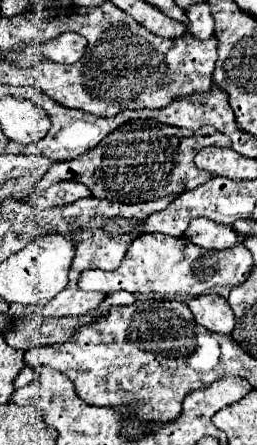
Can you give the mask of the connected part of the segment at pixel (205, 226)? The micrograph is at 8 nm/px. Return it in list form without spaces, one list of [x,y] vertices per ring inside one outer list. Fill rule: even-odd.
[[[207,219],[191,221],[185,237],[203,249],[227,249],[239,243],[239,235],[233,231],[233,227],[225,227]]]

